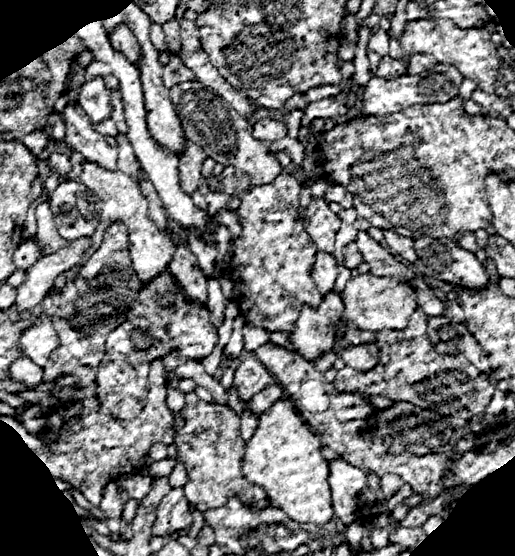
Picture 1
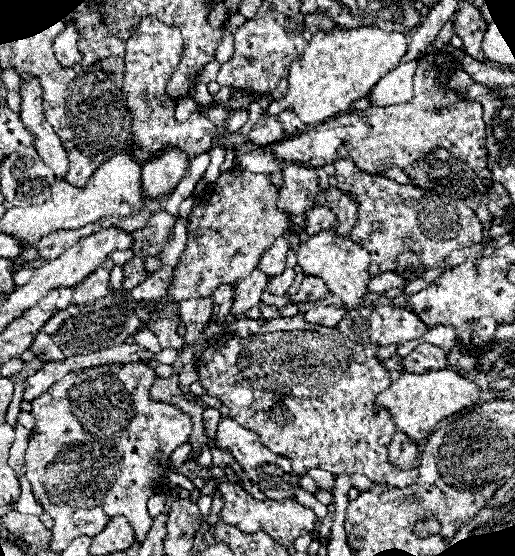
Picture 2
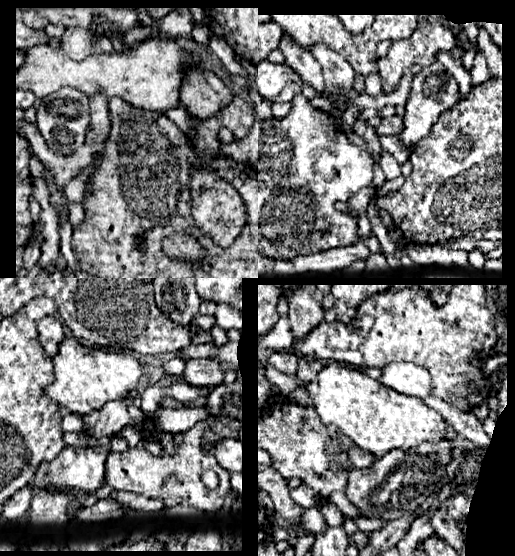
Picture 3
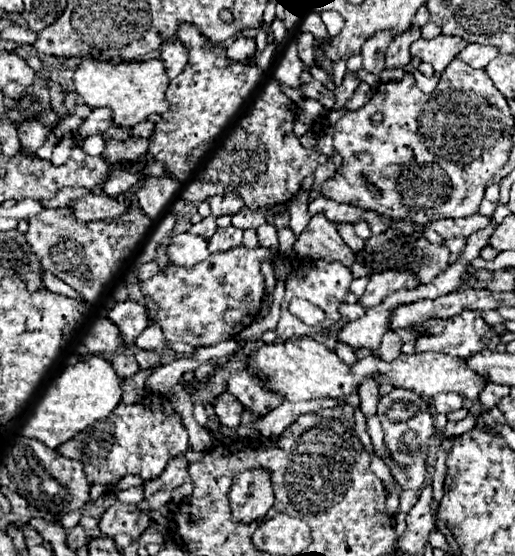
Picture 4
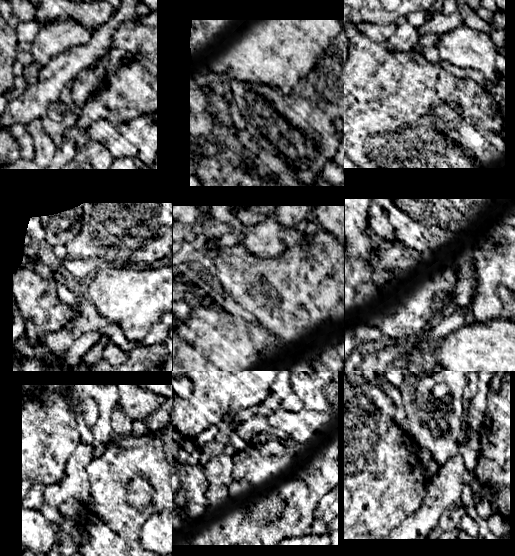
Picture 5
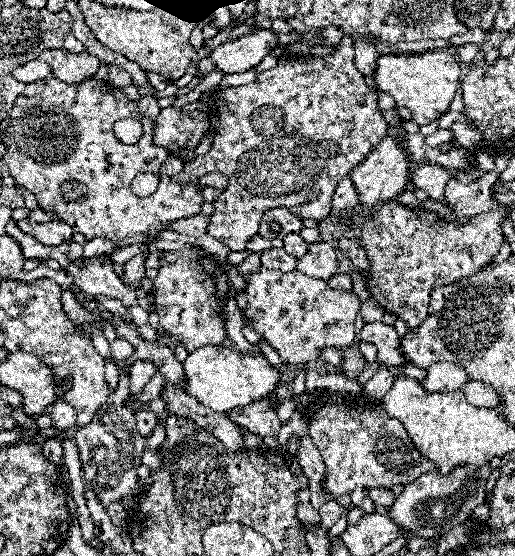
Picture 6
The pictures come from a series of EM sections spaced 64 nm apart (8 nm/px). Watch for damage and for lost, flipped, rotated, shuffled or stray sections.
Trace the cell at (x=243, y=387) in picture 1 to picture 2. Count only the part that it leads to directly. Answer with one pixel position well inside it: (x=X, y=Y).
(x=266, y=131)

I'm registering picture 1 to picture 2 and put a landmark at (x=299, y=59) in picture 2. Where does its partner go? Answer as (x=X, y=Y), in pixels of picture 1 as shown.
(x=246, y=456)

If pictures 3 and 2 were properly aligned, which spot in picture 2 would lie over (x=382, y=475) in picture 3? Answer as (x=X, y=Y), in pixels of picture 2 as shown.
(x=332, y=2)

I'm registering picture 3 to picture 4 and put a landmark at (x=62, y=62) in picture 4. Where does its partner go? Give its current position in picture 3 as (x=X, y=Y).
(x=156, y=360)

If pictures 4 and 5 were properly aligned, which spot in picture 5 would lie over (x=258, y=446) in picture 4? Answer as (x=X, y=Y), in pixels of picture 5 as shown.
(x=145, y=439)

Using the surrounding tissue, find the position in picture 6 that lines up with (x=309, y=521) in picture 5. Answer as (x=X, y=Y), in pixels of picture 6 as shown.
(x=37, y=206)

